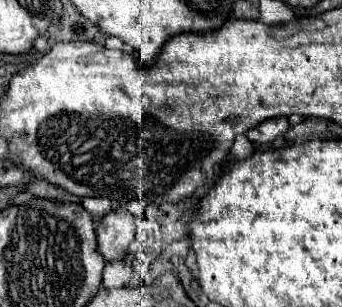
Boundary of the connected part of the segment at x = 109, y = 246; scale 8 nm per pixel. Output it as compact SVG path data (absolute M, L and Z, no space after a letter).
M116 208L108 212L98 228L98 252L104 256L104 260L122 260L128 254L128 246L134 240L134 216L126 208Z

